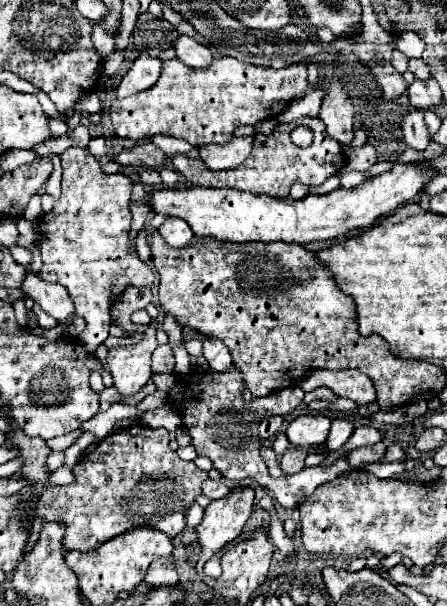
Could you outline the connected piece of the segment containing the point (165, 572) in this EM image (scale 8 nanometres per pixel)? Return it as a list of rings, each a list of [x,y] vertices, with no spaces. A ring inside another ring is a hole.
[[[162,557],[150,563],[146,577],[144,577],[146,585],[150,587],[158,587],[158,585],[176,585],[178,583],[178,575],[176,569],[172,565],[170,557]]]

